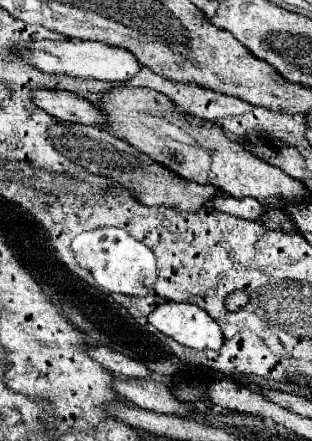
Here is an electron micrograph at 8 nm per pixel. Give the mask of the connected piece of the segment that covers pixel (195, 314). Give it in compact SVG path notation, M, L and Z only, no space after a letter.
M163 302L149 314L149 322L175 342L195 350L223 346L219 324L203 308L189 302Z

